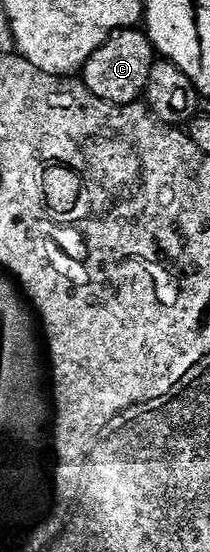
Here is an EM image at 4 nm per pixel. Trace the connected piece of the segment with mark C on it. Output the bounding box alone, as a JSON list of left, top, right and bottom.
[80,29,156,107]

